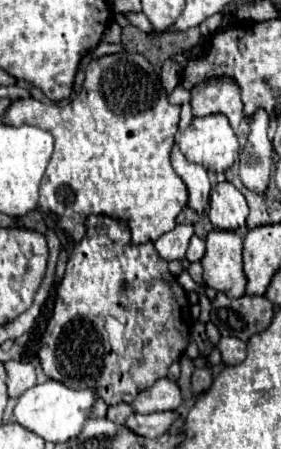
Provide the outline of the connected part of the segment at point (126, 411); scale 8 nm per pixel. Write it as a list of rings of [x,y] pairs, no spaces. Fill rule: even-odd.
[[[118,403],[118,405],[112,405],[110,409],[108,409],[108,419],[110,421],[114,421],[114,423],[124,423],[130,415],[134,413],[134,409],[132,409],[132,405],[128,405],[128,403]]]

